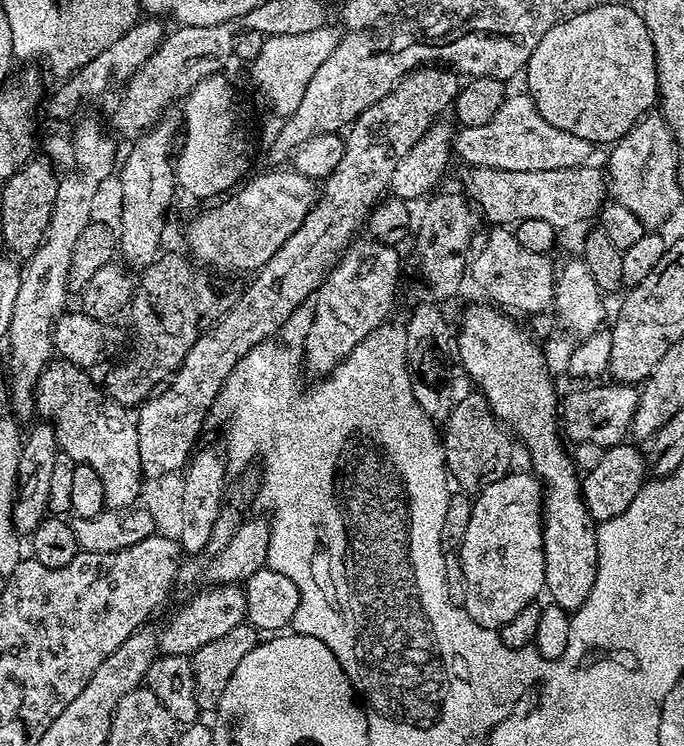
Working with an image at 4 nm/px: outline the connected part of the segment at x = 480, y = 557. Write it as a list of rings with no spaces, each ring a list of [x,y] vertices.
[[[509,471],[498,482],[475,493],[470,526],[466,526],[466,538],[460,547],[460,565],[464,575],[462,607],[474,622],[478,622],[478,626],[493,630],[499,630],[510,618],[514,618],[514,614],[529,607],[539,592],[545,591],[542,485],[535,475],[516,471]]]

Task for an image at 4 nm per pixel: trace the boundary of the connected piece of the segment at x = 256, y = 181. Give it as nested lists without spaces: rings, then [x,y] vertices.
[[[295,170],[272,171],[276,172],[264,172],[256,177],[253,175],[247,183],[224,198],[229,200],[222,201],[217,208],[189,222],[184,240],[188,243],[187,255],[193,261],[224,273],[244,272],[247,268],[258,270],[270,262],[270,258],[274,258],[290,234],[302,226],[306,214],[318,199],[318,188],[311,178]]]

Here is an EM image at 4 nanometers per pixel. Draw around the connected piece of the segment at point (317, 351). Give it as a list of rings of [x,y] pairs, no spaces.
[[[375,238],[360,239],[353,239],[349,243],[314,293],[314,303],[311,305],[312,325],[304,336],[302,358],[307,369],[309,366],[314,372],[324,372],[320,374],[331,373],[341,360],[350,355],[354,346],[361,344],[379,324],[391,317],[388,315],[392,312],[392,303],[396,300],[396,283],[400,280],[400,256],[391,248],[391,243]]]

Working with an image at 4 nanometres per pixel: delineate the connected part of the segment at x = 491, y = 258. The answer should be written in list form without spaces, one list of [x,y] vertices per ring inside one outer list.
[[[496,226],[484,240],[480,253],[470,260],[470,280],[473,280],[493,305],[516,312],[544,312],[553,307],[556,298],[557,269],[552,268],[551,255],[530,254],[518,243],[515,231],[508,226]]]

